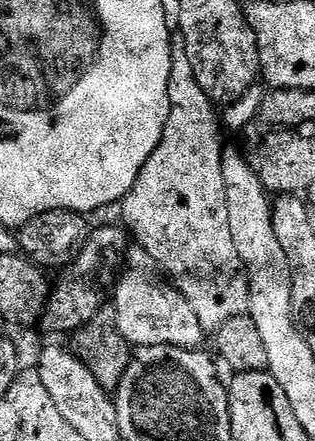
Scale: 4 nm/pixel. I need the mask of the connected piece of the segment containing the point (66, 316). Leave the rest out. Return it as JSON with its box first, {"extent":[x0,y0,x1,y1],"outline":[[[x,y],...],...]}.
{"extent":[42,225,130,336],"outline":[[[119,225],[100,226],[91,231],[88,241],[80,248],[80,253],[59,271],[60,279],[51,287],[48,303],[44,306],[42,326],[48,330],[57,330],[65,336],[78,328],[90,324],[90,320],[101,317],[100,310],[100,274],[108,278],[116,265],[121,265],[130,246],[130,238]]]}

